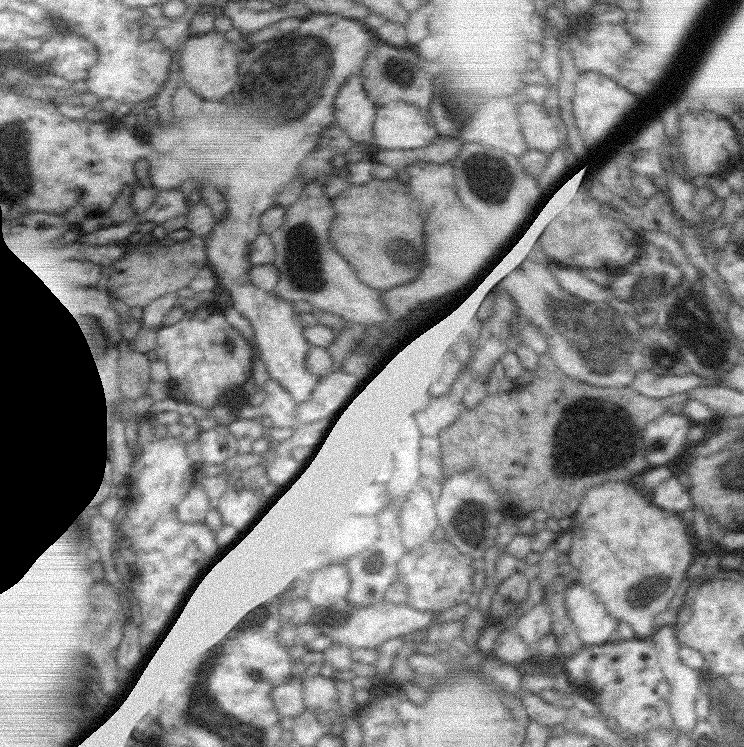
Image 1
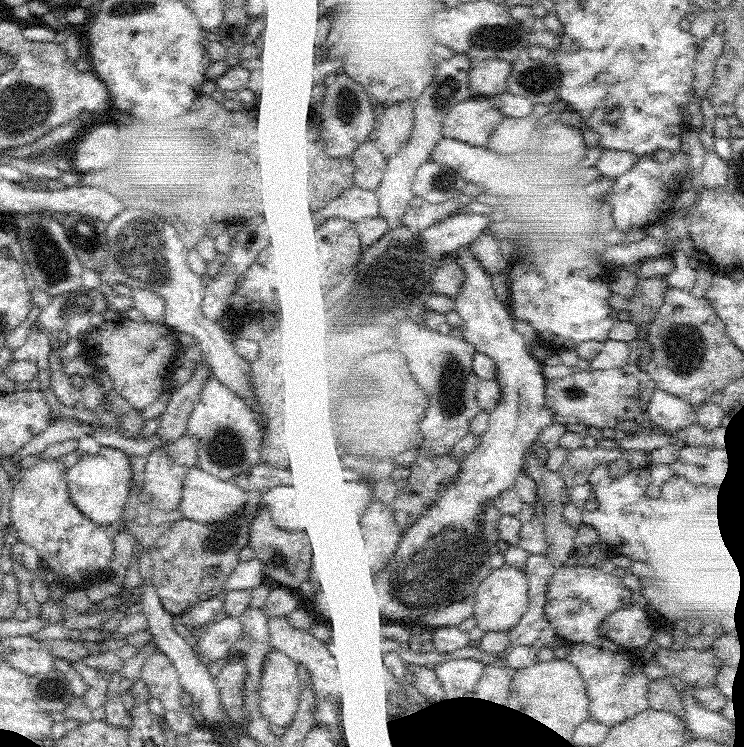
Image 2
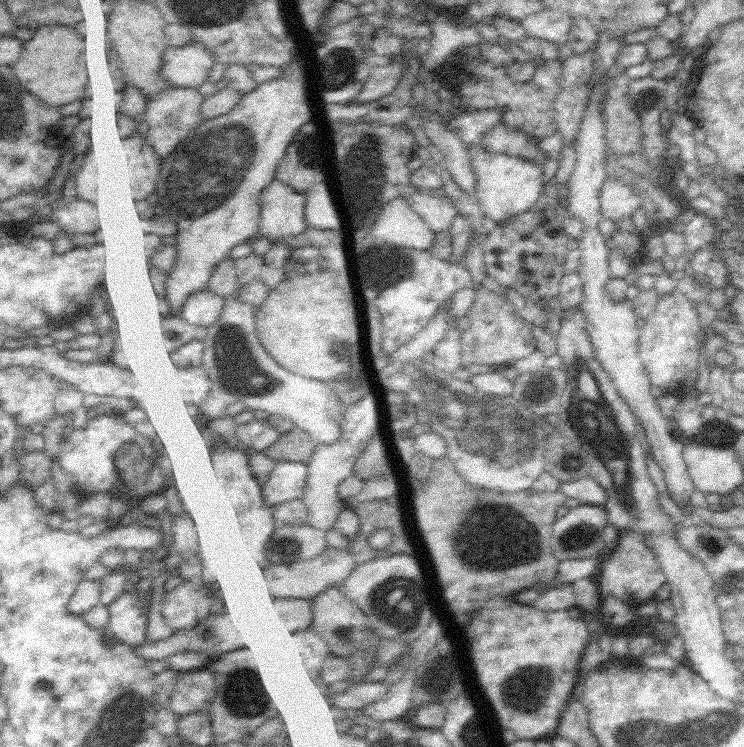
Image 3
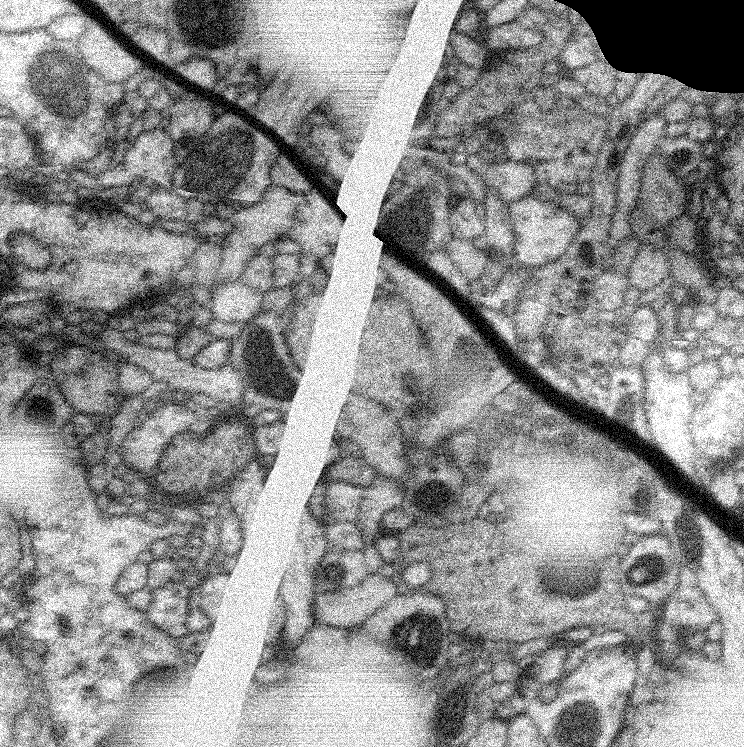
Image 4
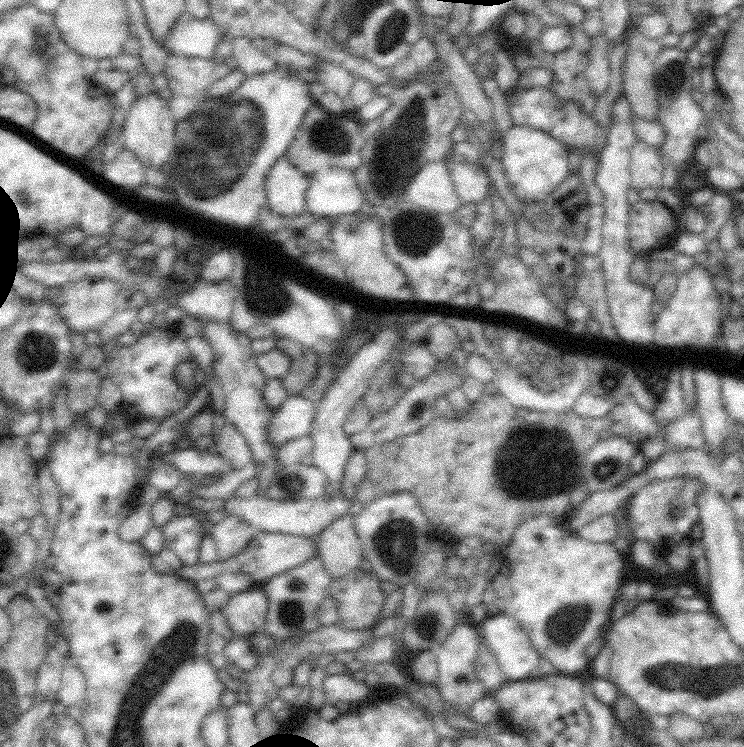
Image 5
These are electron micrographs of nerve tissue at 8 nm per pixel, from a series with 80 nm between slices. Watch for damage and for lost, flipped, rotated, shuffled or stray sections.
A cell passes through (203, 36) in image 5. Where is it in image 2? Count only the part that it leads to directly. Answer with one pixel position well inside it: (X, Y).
(460, 678)

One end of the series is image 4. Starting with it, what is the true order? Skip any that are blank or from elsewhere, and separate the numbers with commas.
4, 3, 5, 1, 2

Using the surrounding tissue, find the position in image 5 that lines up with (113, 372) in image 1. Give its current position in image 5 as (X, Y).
(55, 387)

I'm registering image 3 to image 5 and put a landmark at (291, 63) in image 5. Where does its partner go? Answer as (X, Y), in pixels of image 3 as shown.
(286, 82)

